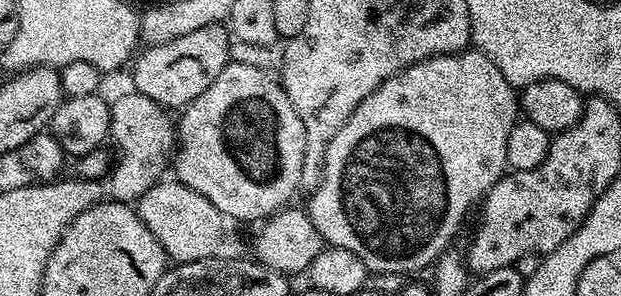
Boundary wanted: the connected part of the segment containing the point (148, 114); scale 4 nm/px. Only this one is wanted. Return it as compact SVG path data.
M141 91L112 100L110 106L109 137L112 142L115 140L117 160L109 170L105 189L110 200L135 203L141 195L145 195L145 191L149 191L149 187L161 180L166 169L168 172L169 162L177 149L177 125L166 108L147 98Z

